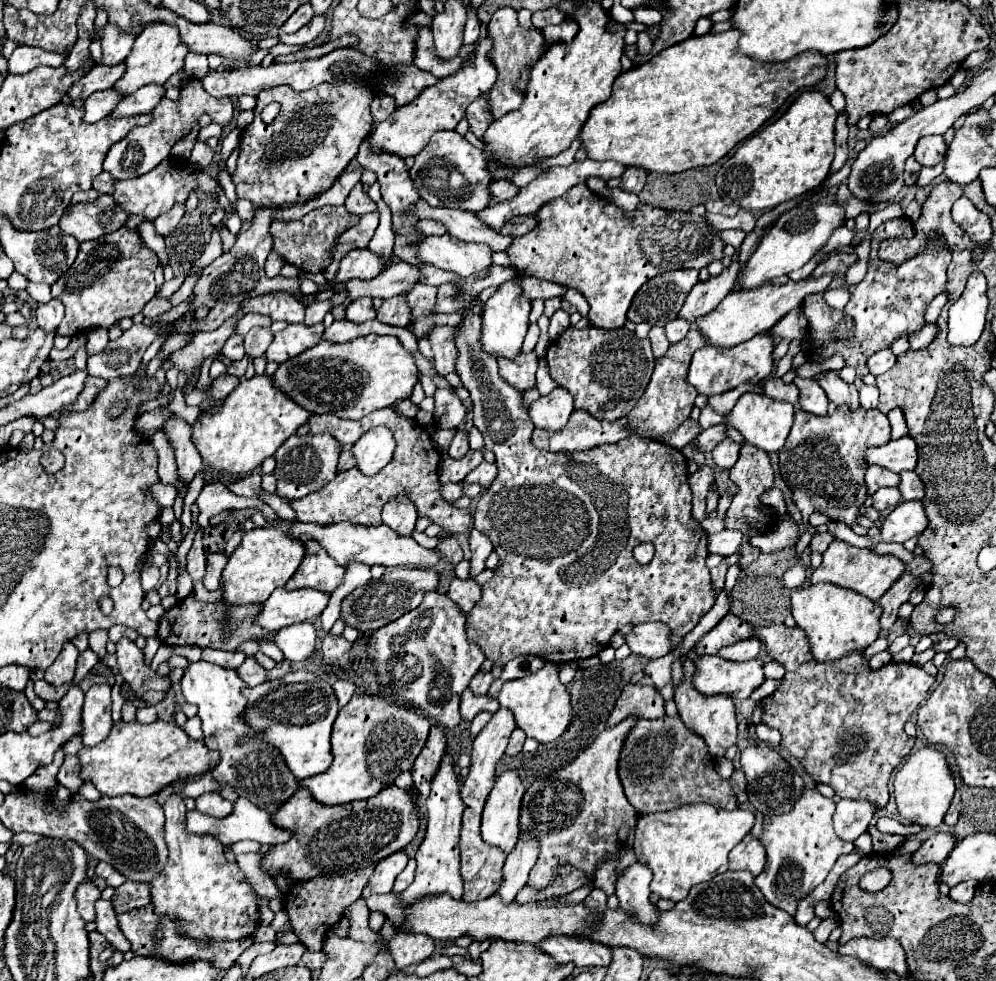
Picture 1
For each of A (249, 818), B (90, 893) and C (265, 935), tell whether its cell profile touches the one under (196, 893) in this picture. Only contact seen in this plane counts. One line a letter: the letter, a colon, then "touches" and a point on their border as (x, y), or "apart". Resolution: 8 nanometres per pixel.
A: touches (201, 833)
B: apart
C: touches (255, 930)

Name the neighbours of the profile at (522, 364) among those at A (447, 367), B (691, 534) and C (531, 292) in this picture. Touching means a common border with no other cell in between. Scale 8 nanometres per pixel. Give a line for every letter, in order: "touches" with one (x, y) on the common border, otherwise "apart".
A: apart
B: touches (506, 379)
C: apart

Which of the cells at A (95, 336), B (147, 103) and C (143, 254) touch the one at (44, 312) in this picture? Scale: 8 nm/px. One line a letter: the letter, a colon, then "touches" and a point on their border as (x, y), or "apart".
A: apart
B: apart
C: touches (64, 312)

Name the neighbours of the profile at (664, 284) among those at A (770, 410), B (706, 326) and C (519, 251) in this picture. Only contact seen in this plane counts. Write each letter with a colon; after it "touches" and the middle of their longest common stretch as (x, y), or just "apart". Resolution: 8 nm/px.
A: apart
B: apart
C: touches (655, 277)

